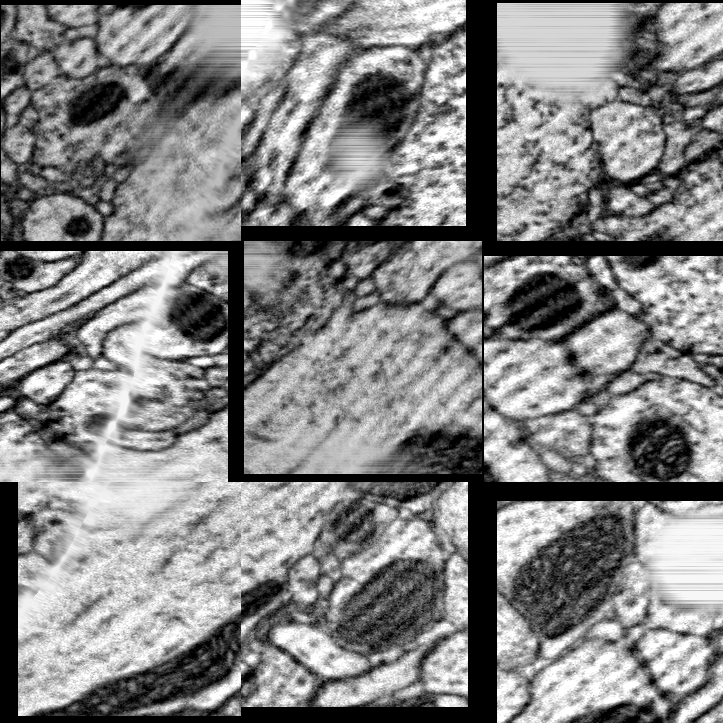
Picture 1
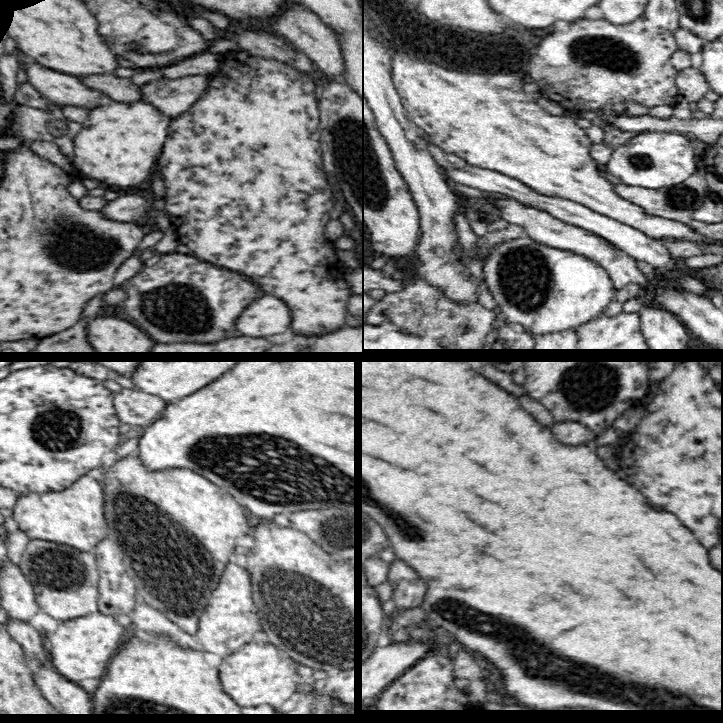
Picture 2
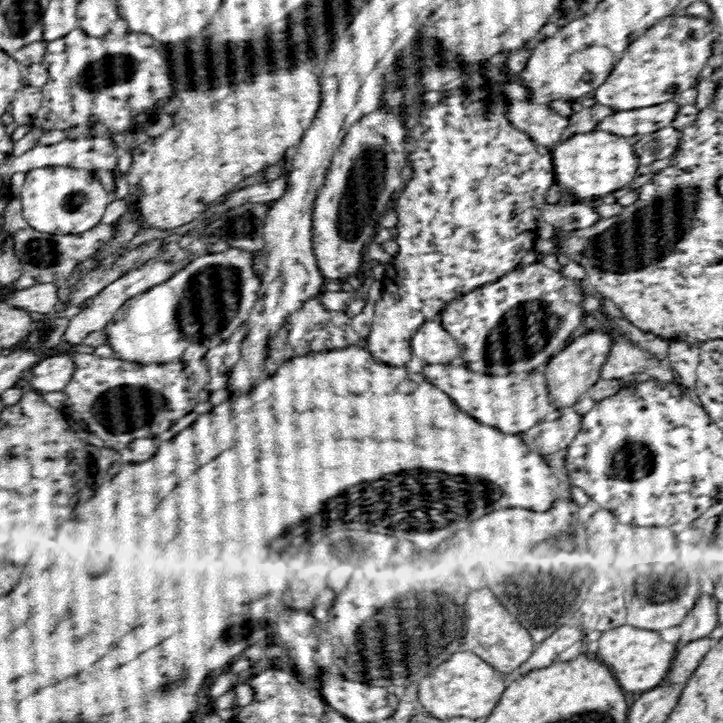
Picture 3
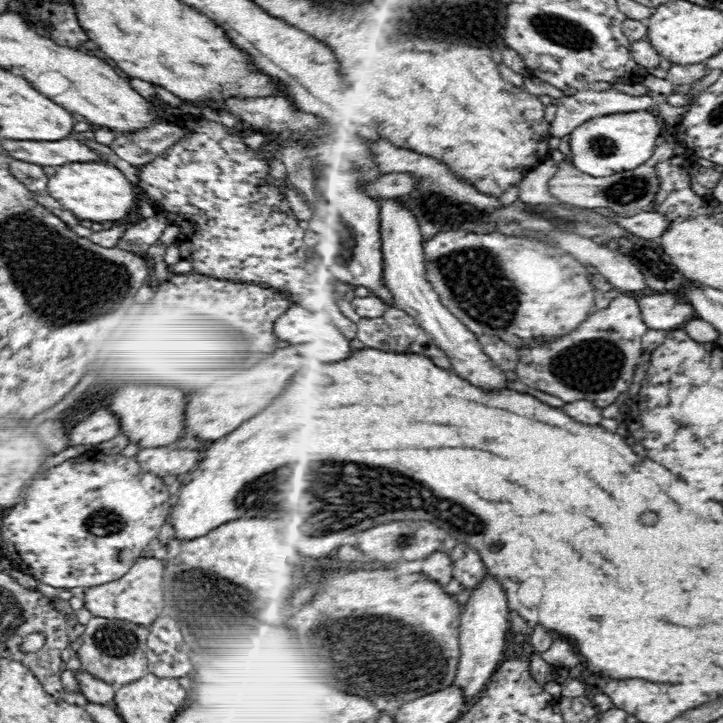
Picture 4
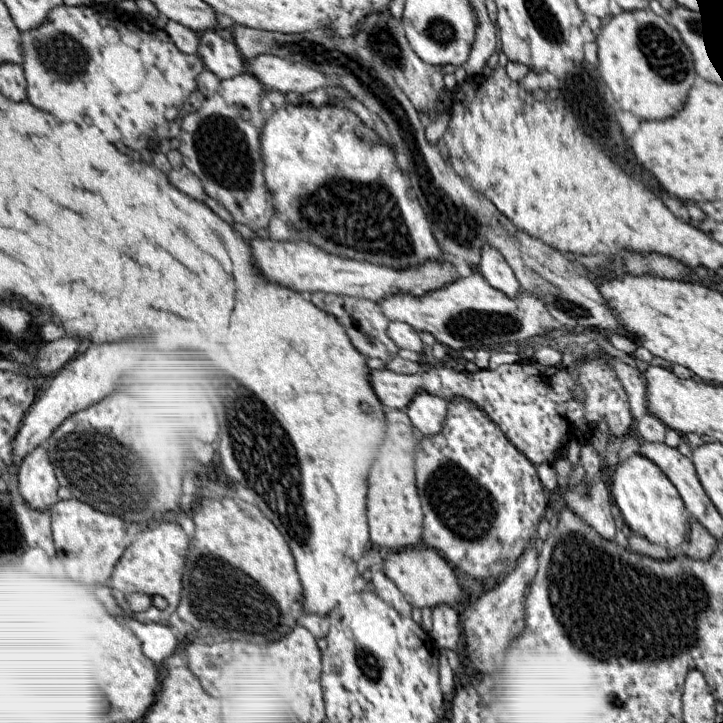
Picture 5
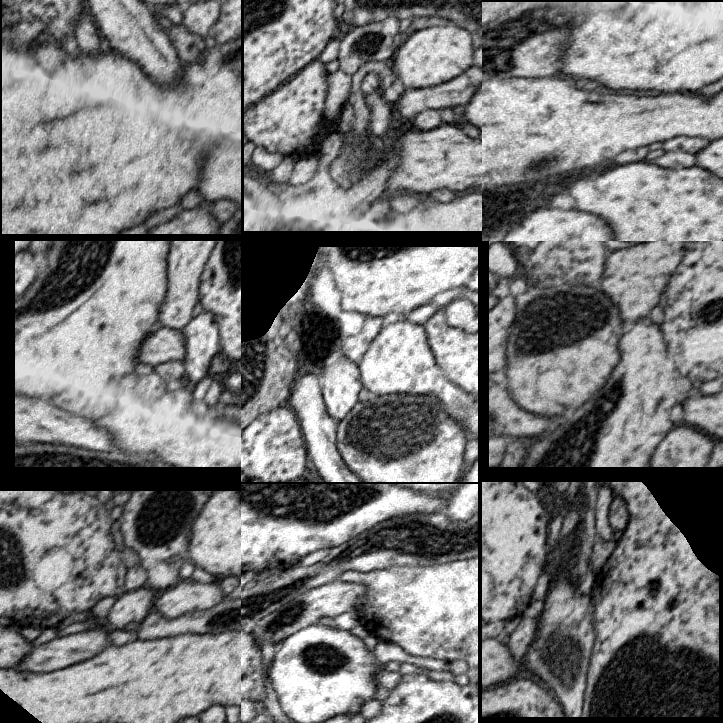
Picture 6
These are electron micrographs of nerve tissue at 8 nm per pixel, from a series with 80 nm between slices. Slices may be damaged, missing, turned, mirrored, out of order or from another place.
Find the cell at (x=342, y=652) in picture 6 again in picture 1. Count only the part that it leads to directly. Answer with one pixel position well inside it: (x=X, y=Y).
(x=59, y=225)

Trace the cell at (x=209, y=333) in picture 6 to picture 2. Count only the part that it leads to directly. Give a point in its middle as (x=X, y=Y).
(x=263, y=317)

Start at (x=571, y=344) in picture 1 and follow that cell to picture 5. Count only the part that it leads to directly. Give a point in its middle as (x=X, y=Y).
(x=424, y=579)

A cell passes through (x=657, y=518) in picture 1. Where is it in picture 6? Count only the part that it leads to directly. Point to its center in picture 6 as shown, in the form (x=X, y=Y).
(x=637, y=274)

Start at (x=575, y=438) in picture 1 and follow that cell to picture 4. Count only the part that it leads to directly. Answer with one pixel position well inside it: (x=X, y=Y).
(x=168, y=463)

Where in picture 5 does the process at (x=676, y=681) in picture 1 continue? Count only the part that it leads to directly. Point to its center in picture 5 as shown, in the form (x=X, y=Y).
(x=184, y=717)

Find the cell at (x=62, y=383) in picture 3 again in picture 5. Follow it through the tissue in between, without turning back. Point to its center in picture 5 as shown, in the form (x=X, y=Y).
(x=222, y=59)

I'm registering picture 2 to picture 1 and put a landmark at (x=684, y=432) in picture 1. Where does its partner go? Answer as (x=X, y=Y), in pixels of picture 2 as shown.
(x=32, y=410)

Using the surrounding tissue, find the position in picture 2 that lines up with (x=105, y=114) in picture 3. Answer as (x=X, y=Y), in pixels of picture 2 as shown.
(x=609, y=91)

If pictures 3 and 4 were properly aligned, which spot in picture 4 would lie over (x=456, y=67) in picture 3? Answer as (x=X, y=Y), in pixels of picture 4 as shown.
(x=198, y=89)

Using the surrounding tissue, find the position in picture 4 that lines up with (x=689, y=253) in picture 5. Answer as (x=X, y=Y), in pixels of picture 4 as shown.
(x=273, y=11)

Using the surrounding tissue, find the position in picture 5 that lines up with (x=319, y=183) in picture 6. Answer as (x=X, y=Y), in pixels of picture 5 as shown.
(x=558, y=351)

